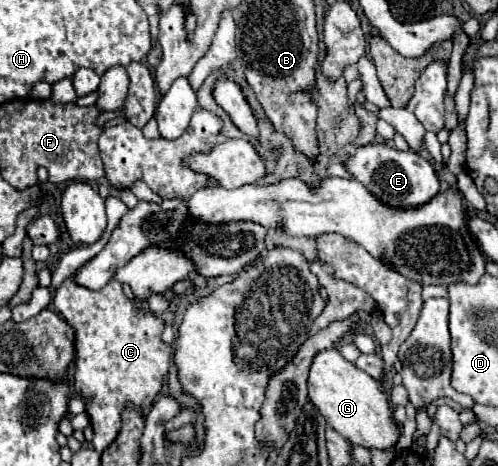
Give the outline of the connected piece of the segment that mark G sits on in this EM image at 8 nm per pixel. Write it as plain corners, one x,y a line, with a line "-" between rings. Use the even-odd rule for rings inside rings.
322,349
314,355
308,375
308,399
322,413
326,423
350,443
368,449
388,449
400,437
392,419
388,397
380,391
380,383
360,371
354,363
346,361
336,349

